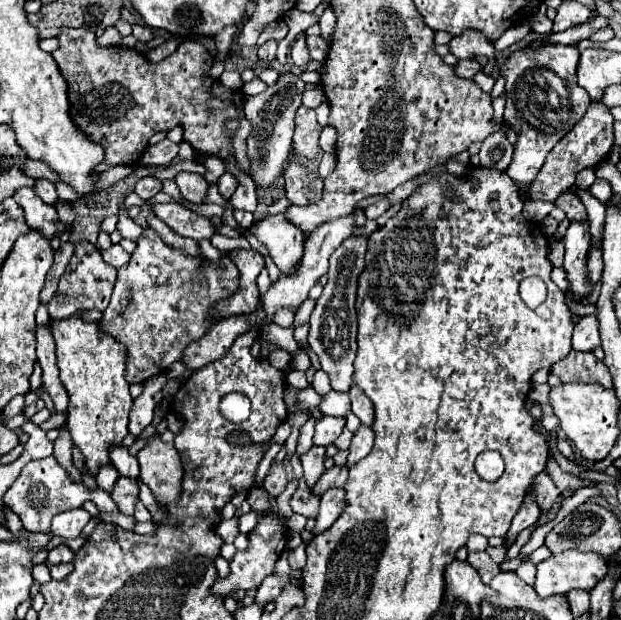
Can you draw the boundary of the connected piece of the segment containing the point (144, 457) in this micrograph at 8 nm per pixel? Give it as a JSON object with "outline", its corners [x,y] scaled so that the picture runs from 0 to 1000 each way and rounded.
{"outline":[[[243,705],[237,718],[221,731],[227,750],[227,776],[246,792],[253,811],[272,815],[285,808],[291,795],[295,753],[279,715],[262,715],[256,705]]]}

